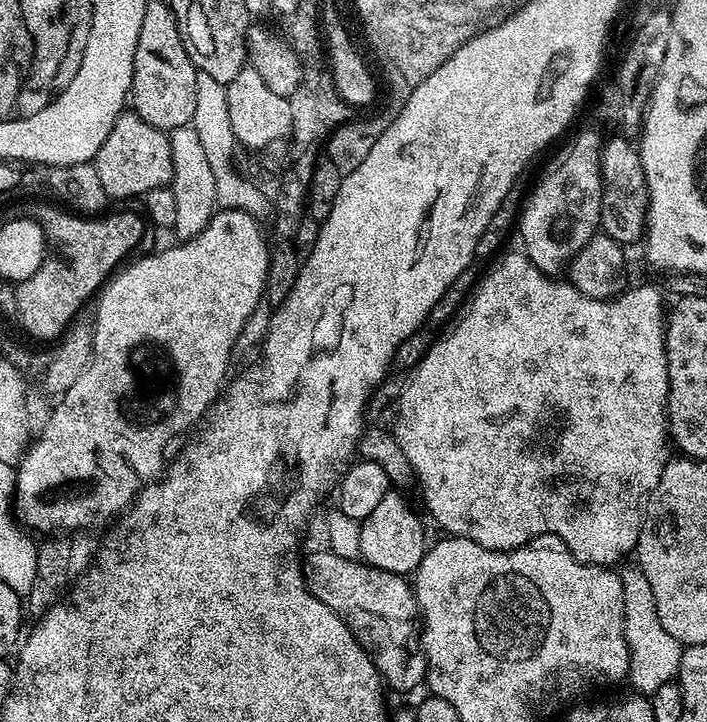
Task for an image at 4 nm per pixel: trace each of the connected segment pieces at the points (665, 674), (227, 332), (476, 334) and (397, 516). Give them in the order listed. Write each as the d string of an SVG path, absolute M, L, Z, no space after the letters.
M628 563L619 569L624 603L624 633L630 654L626 680L636 687L633 689L637 693L650 694L658 690L658 686L666 686L677 679L684 648L679 640L675 640L662 627L662 622L658 619L658 606L654 606L654 590L650 590L650 582L646 582L646 574L642 574L639 564Z
M233 208L217 211L210 222L193 240L178 242L165 252L153 251L141 260L133 259L125 263L105 283L99 293L96 304L96 324L92 329L92 357L88 359L86 370L78 374L78 382L70 386L60 397L60 405L48 416L44 429L31 441L27 451L21 457L16 471L16 491L14 515L17 521L29 533L34 532L76 532L79 528L100 528L111 525L121 514L127 512L137 494L160 479L166 468L164 451L175 436L183 434L187 428L195 429L203 421L217 396L225 387L224 375L228 372L228 363L233 363L233 348L238 342L239 332L246 326L247 318L253 315L255 308L265 299L270 271L270 244L264 241L264 232L260 229L261 221L249 212L239 212Z
M523 251L508 252L485 274L480 289L472 296L472 305L465 310L456 329L449 336L442 337L421 358L420 365L413 370L400 396L394 435L398 446L402 446L402 454L406 454L410 462L418 484L420 480L429 514L445 528L445 533L473 540L478 542L478 546L486 546L496 552L511 552L513 548L531 545L539 541L536 540L539 536L557 536L561 540L557 541L572 553L575 560L581 560L583 564L616 566L635 553L648 500L670 459L670 437L666 419L668 348L664 345L665 297L659 287L651 288L648 284L631 288L613 296L611 300L586 298L586 294L578 291L571 282L547 276L538 270L538 266L534 266L534 262L530 262Z
M393 491L384 499L376 512L367 519L359 521L361 534L361 561L367 562L372 568L383 568L385 572L395 576L407 577L415 573L416 567L424 561L426 543L424 544L424 524L420 516L408 505L405 493Z

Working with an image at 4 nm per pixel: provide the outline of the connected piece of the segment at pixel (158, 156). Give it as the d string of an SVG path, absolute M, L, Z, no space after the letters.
M131 110L121 112L120 117L112 123L110 134L106 134L106 142L102 142L94 161L98 170L98 178L101 180L108 197L113 201L128 200L131 196L143 197L145 193L155 188L169 187L174 174L174 158L168 138L169 133L163 132L161 128L150 126L137 112Z

